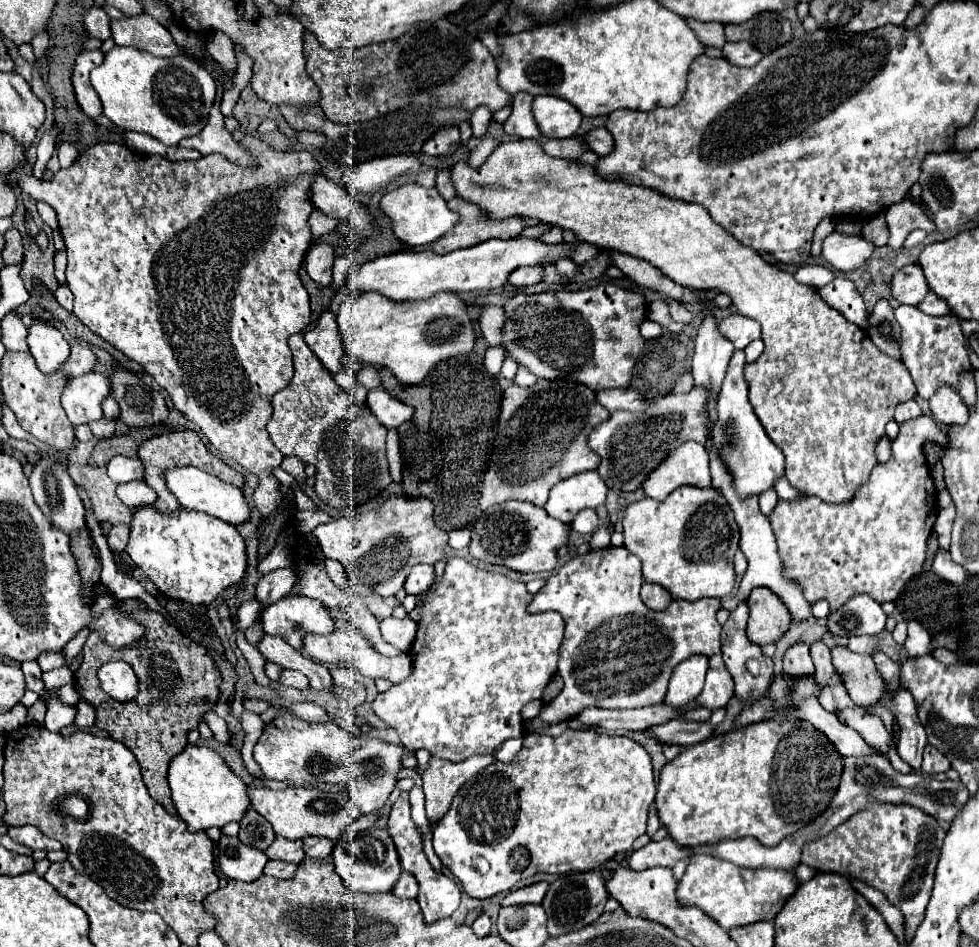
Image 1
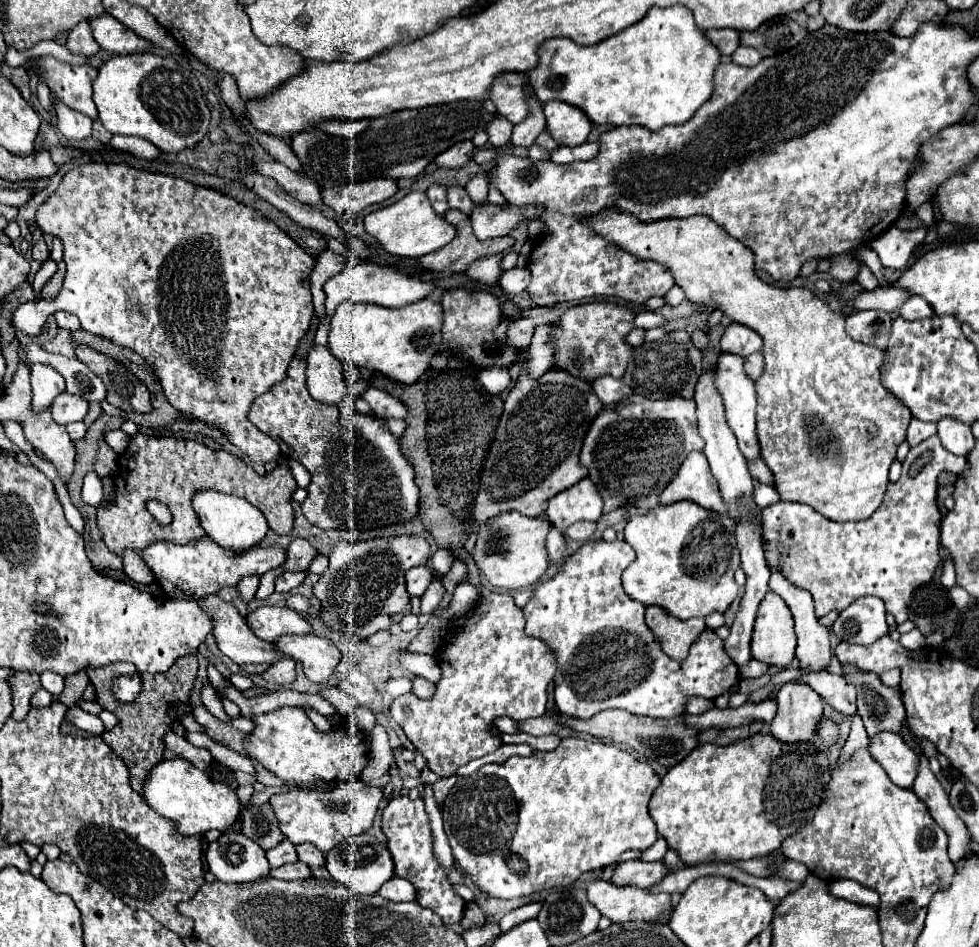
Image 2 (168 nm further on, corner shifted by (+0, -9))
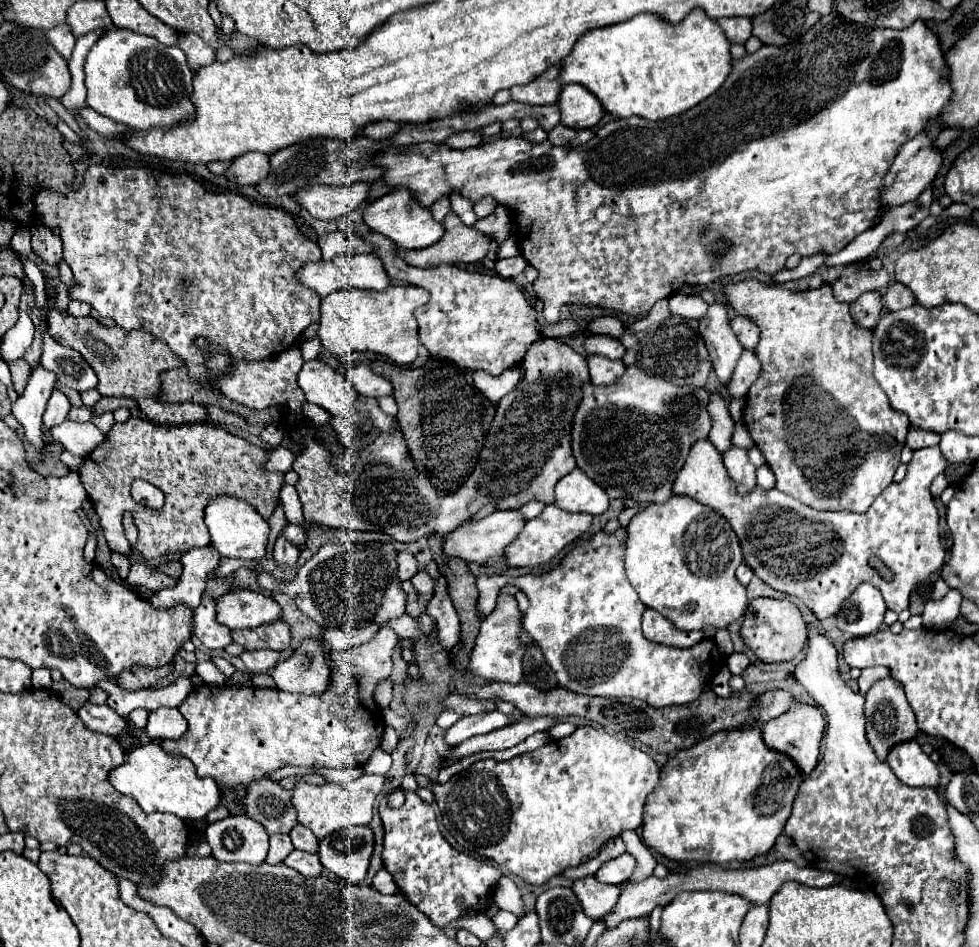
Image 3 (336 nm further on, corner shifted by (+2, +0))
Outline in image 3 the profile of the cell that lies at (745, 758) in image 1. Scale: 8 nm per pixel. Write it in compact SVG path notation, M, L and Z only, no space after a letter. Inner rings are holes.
M759 728L717 732L693 748L677 752L661 768L661 782L645 802L643 840L647 846L675 862L725 864L733 860L753 860L755 856L767 854L783 832L801 782L801 772L785 754L765 748Z

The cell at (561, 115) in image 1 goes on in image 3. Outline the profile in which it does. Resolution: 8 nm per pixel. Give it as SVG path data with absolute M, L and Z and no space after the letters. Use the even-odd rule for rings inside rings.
M567 84L561 88L557 106L561 108L561 124L575 130L595 126L605 114L601 102L581 84Z

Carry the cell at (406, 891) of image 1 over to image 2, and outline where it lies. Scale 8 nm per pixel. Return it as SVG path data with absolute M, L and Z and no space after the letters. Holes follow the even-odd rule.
M393 877L391 881L387 881L379 893L391 901L415 901L413 885L399 877Z

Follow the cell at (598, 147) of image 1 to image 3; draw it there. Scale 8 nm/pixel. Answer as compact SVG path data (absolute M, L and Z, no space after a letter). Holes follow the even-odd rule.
M557 124L551 132L549 132L549 140L557 146L581 146L585 144L589 138L593 136L591 130L573 130L573 128L565 128L563 124Z

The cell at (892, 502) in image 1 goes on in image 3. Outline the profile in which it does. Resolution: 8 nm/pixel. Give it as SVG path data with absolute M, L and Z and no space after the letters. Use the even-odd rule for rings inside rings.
M701 440L693 444L685 466L681 468L673 484L673 494L689 496L725 516L739 538L743 562L771 588L799 598L819 620L835 616L843 600L849 598L863 582L871 582L875 588L879 588L883 592L887 608L899 614L909 608L911 590L945 564L945 550L939 540L939 513L929 492L933 478L943 470L945 460L941 460L939 448L917 450L913 452L913 460L909 462L905 480L901 480L899 484L893 482L865 514L819 512L779 492L777 488L765 490L761 486L755 486L751 492L741 496L737 492L737 482L727 474L717 448L709 444L709 440Z

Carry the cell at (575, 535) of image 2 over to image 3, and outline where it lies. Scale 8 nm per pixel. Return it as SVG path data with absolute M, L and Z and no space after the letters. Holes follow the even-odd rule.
M555 504L545 506L545 510L533 518L527 520L525 528L521 530L521 534L517 536L517 540L513 540L507 548L505 548L505 566L507 568L535 568L535 566L543 566L547 562L551 562L565 546L573 544L579 536L583 536L589 528L591 528L591 514L569 514L561 508L557 508Z

